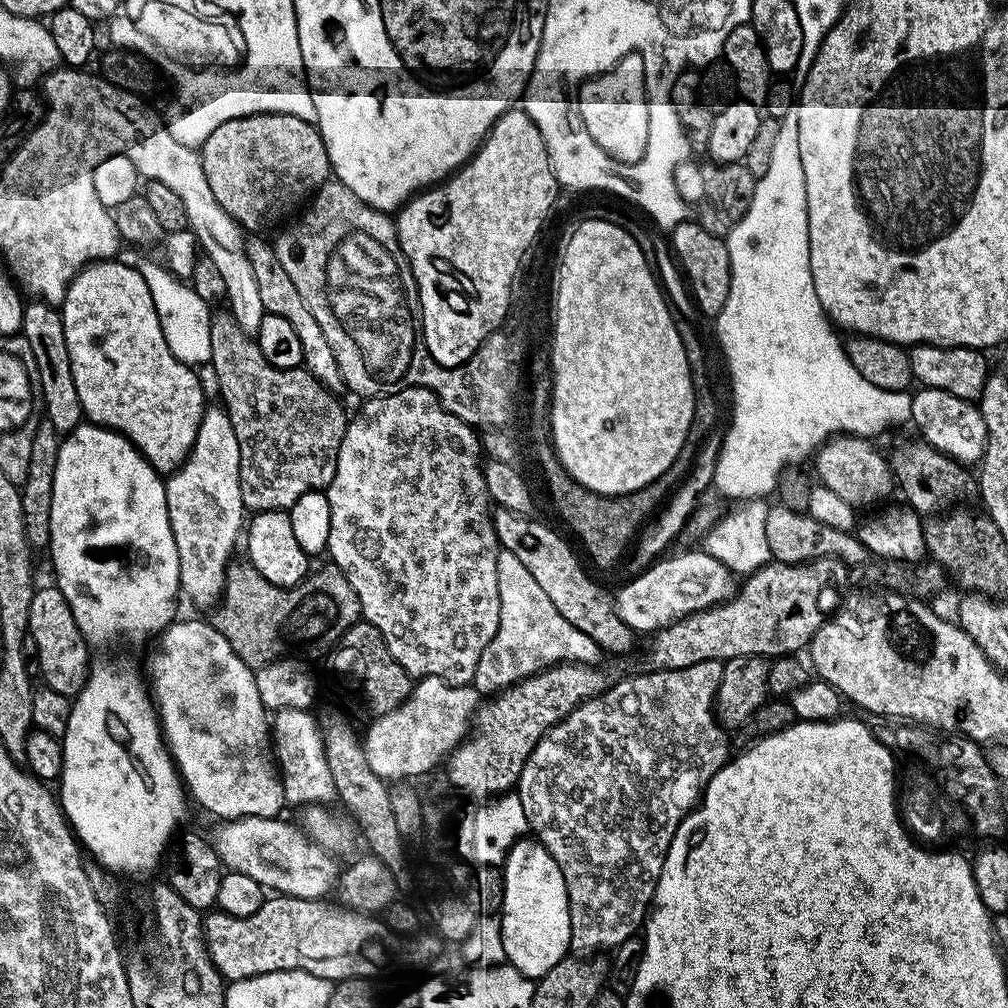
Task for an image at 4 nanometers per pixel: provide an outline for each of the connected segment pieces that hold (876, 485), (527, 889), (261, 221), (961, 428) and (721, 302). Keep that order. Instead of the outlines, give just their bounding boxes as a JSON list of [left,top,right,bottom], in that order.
[[814,436,895,508],[499,838,570,978],[198,112,332,234],[912,387,986,466],[670,218,730,318]]

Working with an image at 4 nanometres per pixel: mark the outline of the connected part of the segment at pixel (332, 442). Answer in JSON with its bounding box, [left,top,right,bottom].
[209,307,350,514]

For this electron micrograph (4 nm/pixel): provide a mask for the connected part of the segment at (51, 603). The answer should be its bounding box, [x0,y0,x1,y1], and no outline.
[28,586,90,697]

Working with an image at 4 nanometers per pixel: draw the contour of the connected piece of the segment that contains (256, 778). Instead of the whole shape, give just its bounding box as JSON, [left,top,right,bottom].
[148,619,286,820]

